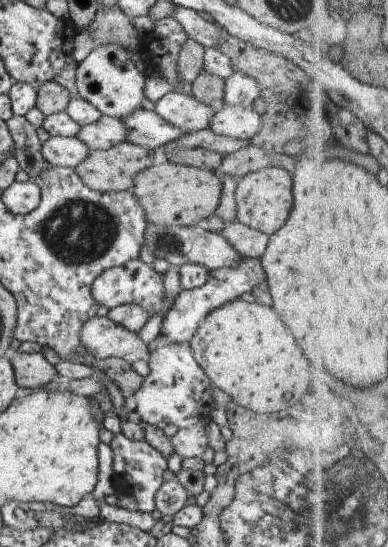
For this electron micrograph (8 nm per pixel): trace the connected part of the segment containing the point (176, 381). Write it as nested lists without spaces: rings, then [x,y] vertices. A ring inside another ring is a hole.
[[[160,334],[148,344],[148,349],[150,373],[134,394],[141,420],[162,429],[167,424],[175,424],[179,429],[192,426],[207,428],[211,412],[218,407],[212,396],[214,384],[195,360],[190,343],[169,342]]]

